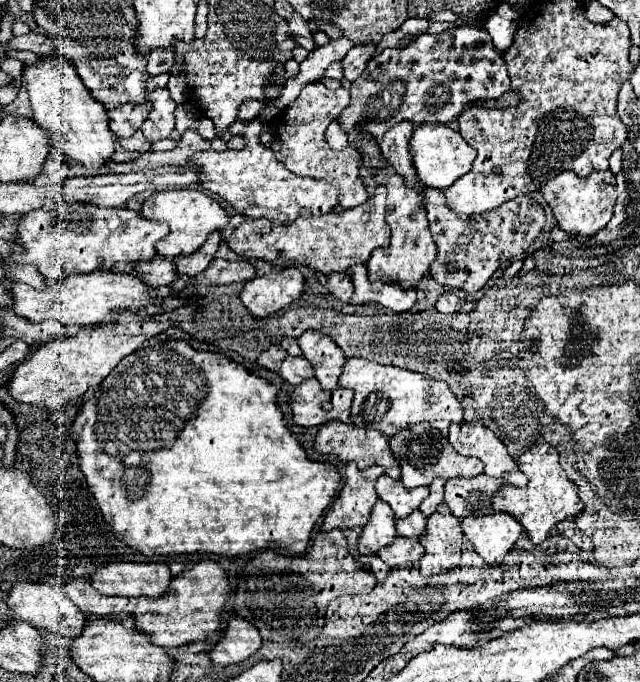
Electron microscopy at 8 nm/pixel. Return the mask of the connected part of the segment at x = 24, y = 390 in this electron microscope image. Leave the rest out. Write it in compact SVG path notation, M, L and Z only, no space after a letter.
M184 304L172 312L156 314L156 316L142 316L132 310L122 310L118 314L116 322L94 326L94 328L82 328L72 338L60 338L46 342L44 346L38 346L38 350L16 368L12 382L8 384L8 390L12 398L20 402L30 404L46 404L48 408L60 408L70 400L76 400L86 394L88 388L100 384L102 378L106 378L112 368L128 354L132 354L144 340L150 340L152 336L164 332L168 326L176 322L190 322L194 320L196 304Z

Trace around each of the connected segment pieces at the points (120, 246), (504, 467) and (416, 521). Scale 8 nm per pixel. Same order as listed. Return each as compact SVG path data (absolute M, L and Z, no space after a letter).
M46 200L46 204L42 208L28 212L18 224L18 234L20 234L18 242L26 248L26 254L20 254L20 258L16 258L16 262L32 264L44 274L44 278L58 282L76 272L88 274L88 272L96 272L96 270L110 270L120 260L124 260L124 262L154 260L156 242L162 240L168 232L170 232L168 224L152 222L128 208L98 208L94 204L84 204L84 202L68 204L68 202Z
M452 424L450 444L462 456L476 456L484 462L484 474L502 478L512 486L526 486L528 478L520 472L516 460L508 454L508 448L496 438L496 434L482 424Z
M414 510L408 518L396 520L396 530L398 536L404 538L420 538L422 532L426 530L426 516L420 510Z

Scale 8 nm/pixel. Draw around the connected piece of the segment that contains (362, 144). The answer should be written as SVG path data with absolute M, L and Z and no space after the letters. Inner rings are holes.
M362 134L356 138L356 146L362 152L362 170L360 174L364 176L364 184L368 188L368 194L372 194L372 190L378 184L388 186L388 198L386 198L386 222L392 230L392 238L390 238L390 246L386 250L378 250L372 252L370 260L368 260L368 280L370 282L386 282L386 284L400 284L404 290L418 286L418 282L424 278L424 274L428 272L432 260L436 258L436 244L432 240L432 234L428 230L428 220L426 220L426 210L420 204L418 192L412 188L406 188L404 180L394 172L394 168L384 162L378 144L374 142L374 138L370 134ZM372 168L380 168L380 174L372 174Z

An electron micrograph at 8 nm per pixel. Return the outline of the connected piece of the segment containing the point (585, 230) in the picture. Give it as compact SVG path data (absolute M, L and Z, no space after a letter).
M566 170L542 186L544 200L552 206L554 218L562 230L574 236L594 236L600 232L612 218L616 202L616 178L610 170L593 171L586 178L580 178L572 170Z

